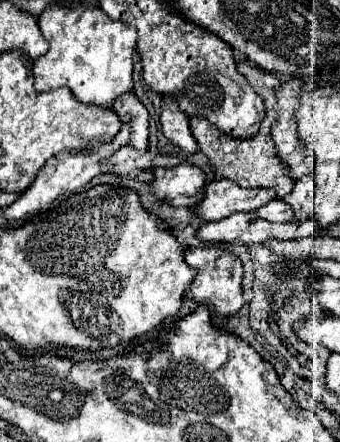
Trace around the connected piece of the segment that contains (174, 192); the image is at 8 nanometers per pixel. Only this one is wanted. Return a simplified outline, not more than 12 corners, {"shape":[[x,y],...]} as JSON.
{"shape":[[182,163],[154,169],[156,195],[194,207],[206,173]]}

